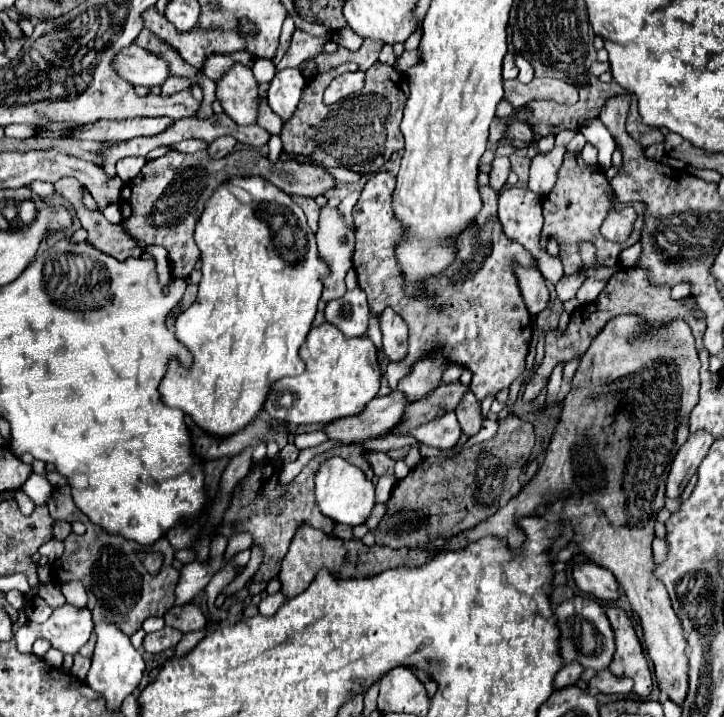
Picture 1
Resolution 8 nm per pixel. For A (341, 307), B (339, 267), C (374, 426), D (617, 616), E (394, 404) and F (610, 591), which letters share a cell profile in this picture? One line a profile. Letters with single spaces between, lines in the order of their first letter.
A
B
C E
D
F

